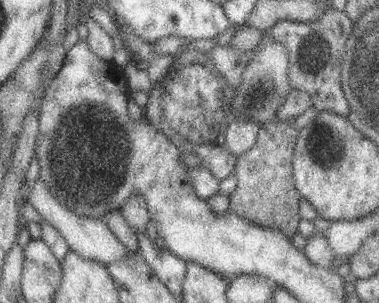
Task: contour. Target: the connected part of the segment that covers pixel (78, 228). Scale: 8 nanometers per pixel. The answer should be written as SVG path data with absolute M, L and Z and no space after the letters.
M39 177L30 185L25 184L23 193L24 203L33 207L40 219L52 226L62 236L68 250L84 259L91 259L104 265L126 256L126 248L114 237L114 233L108 229L107 225L104 225L104 221L98 218L84 217L66 209L58 202L54 194L50 194L48 186Z

